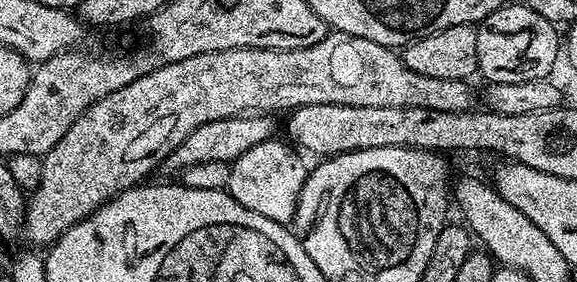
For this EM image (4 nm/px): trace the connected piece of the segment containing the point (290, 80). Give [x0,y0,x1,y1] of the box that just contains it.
[22,31,472,247]

